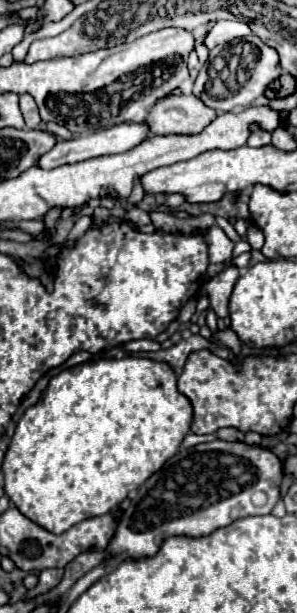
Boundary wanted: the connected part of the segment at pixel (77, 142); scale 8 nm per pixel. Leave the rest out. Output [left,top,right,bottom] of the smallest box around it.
[37,123,147,169]

